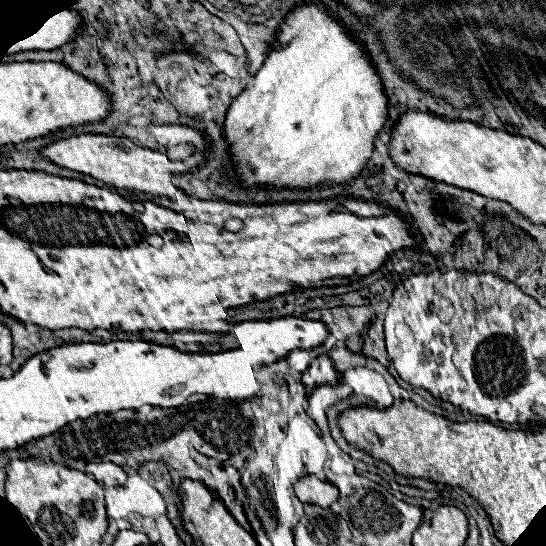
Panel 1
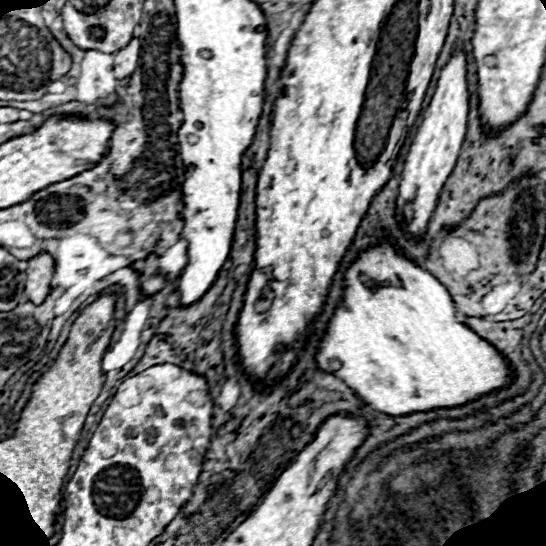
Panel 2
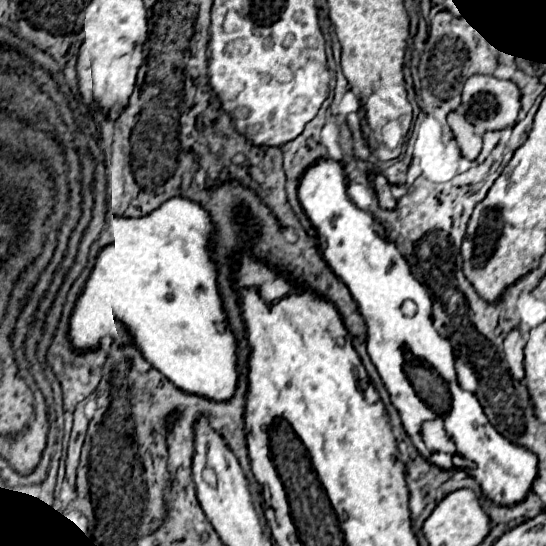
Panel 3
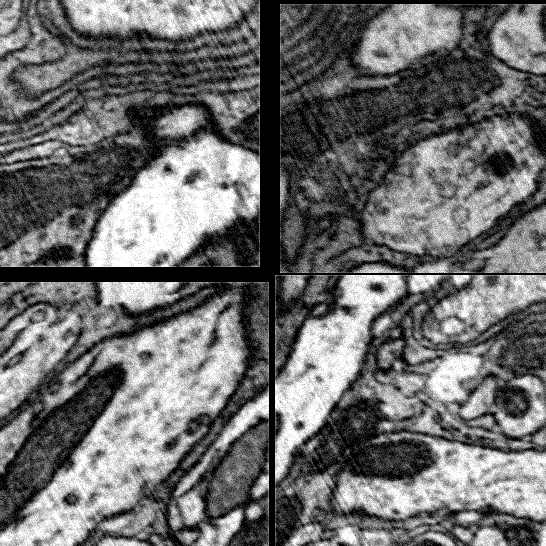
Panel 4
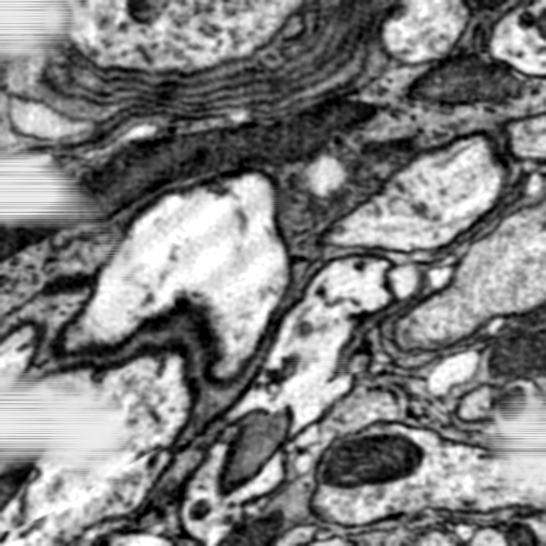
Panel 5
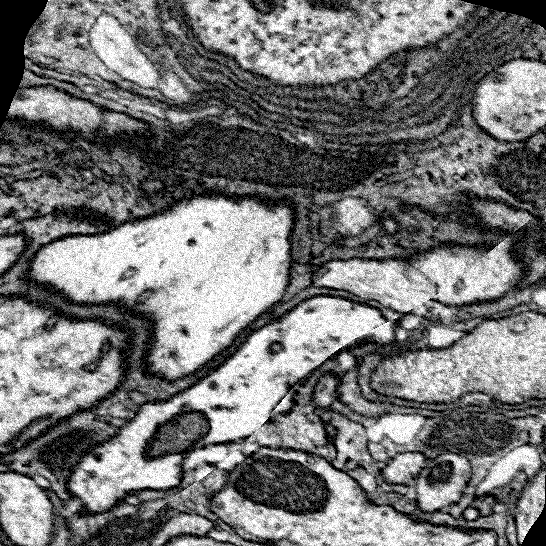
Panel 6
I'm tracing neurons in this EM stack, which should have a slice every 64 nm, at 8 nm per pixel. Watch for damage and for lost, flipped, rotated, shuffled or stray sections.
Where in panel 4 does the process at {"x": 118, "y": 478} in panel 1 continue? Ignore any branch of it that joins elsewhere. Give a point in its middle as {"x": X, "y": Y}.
{"x": 312, "y": 532}

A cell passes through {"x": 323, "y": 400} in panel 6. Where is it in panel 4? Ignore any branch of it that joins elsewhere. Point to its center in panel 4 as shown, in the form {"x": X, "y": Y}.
{"x": 388, "y": 354}

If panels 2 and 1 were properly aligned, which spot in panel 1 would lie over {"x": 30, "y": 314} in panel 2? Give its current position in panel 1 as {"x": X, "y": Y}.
{"x": 346, "y": 499}

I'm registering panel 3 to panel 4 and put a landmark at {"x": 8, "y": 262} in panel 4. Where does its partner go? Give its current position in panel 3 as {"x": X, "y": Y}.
{"x": 162, "y": 474}

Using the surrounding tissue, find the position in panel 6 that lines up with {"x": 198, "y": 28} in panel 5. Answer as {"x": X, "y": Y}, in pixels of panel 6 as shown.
{"x": 305, "y": 32}

